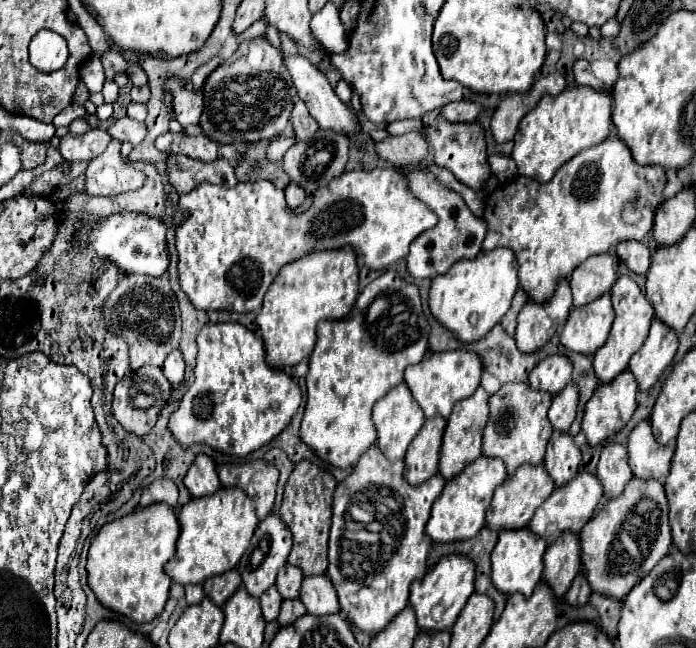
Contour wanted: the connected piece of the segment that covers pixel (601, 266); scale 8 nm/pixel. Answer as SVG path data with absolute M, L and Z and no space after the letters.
M612 252L596 254L580 262L580 266L576 266L576 270L570 276L574 306L590 304L592 300L610 292L614 280L618 278L616 264L618 264L618 258Z

